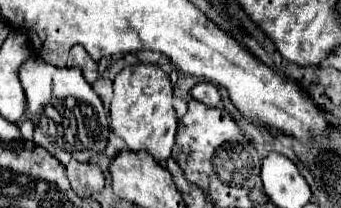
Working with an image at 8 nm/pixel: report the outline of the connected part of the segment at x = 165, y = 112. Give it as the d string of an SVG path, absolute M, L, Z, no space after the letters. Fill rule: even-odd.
M133 64L123 68L113 82L113 98L109 106L111 130L121 136L131 152L149 152L159 164L167 164L177 130L173 110L173 86L157 64ZM161 74L161 76L159 76Z

